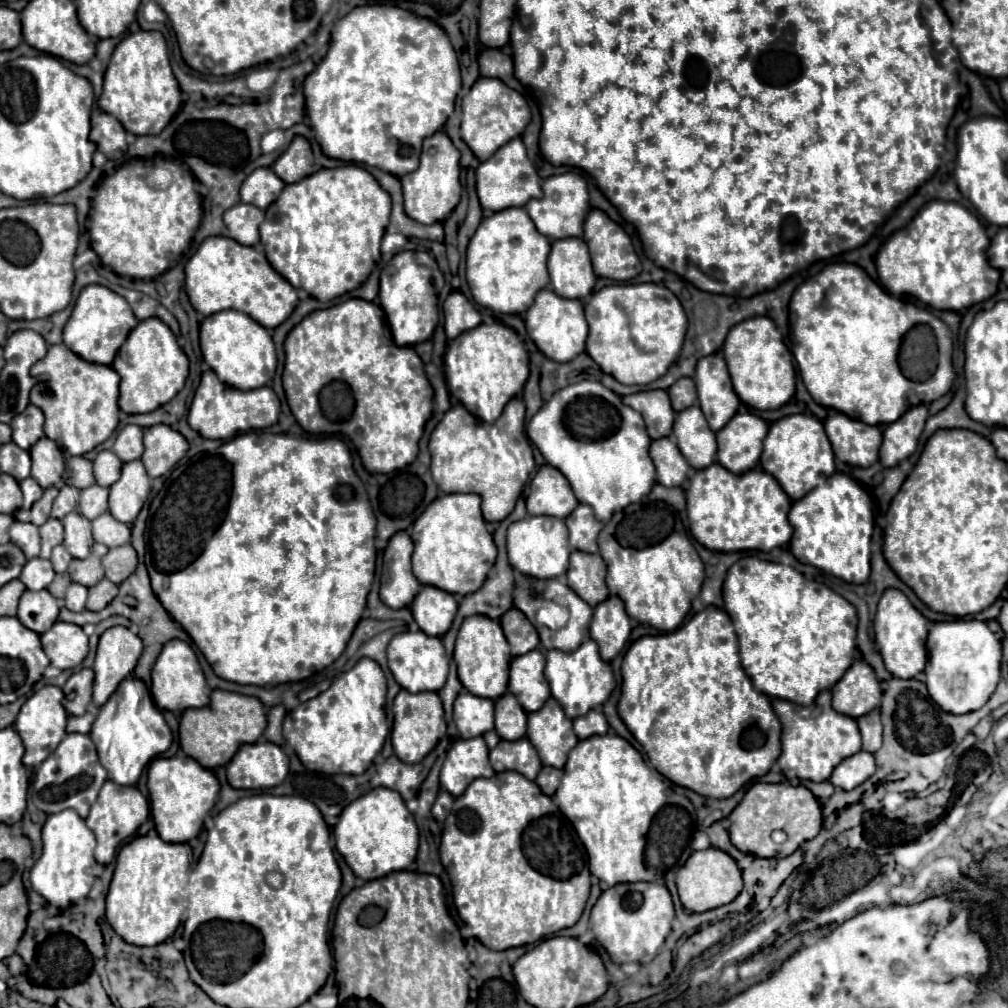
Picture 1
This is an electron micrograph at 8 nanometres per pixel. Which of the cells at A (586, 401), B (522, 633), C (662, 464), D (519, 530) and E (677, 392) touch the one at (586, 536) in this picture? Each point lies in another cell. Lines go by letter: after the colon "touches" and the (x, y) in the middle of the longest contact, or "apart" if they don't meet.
A: touches (593, 512)
B: apart
C: apart
D: touches (568, 534)
E: apart

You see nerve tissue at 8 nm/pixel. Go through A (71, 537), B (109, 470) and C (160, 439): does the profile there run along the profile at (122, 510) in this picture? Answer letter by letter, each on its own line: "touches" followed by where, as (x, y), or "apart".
A: apart
B: touches (119, 478)
C: touches (146, 469)

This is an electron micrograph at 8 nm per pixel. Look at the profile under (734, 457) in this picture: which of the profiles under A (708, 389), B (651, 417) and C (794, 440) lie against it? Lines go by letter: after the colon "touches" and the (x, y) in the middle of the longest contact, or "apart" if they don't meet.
A: touches (728, 421)
B: apart
C: touches (762, 445)

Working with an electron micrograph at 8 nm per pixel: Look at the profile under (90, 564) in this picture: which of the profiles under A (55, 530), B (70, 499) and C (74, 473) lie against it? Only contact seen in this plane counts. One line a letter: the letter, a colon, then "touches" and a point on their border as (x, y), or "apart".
A: apart
B: apart
C: apart

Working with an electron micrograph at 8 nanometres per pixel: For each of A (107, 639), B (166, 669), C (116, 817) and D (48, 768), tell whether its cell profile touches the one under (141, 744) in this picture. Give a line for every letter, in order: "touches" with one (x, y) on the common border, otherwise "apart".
A: touches (114, 691)
B: touches (153, 700)
C: touches (120, 784)
D: touches (97, 756)

